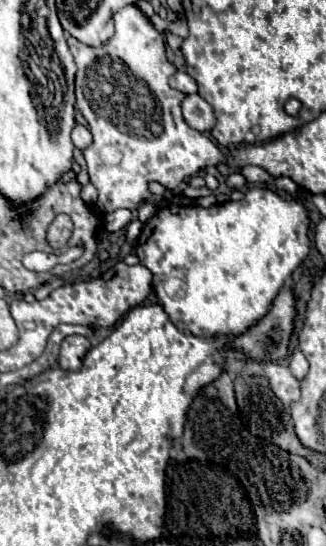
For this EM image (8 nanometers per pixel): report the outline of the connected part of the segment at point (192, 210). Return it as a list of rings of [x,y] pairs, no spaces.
[[[249,189],[245,193],[245,199],[241,201],[227,201],[227,203],[217,203],[213,207],[201,207],[201,205],[167,205],[163,209],[159,209],[143,227],[139,239],[137,239],[137,247],[135,253],[139,257],[139,263],[143,267],[147,267],[153,275],[153,291],[159,299],[159,303],[163,305],[165,313],[169,315],[169,319],[173,321],[173,325],[179,331],[187,331],[193,333],[195,337],[215,337],[215,335],[229,335],[229,337],[237,337],[243,335],[249,327],[253,327],[257,321],[261,321],[267,311],[273,305],[273,299],[277,297],[277,293],[281,291],[281,287],[285,285],[285,281],[293,275],[293,271],[301,265],[301,261],[309,255],[309,237],[307,237],[307,229],[309,229],[309,215],[303,207],[301,201],[285,201],[283,197],[279,197],[277,193],[273,193],[271,189]]]

